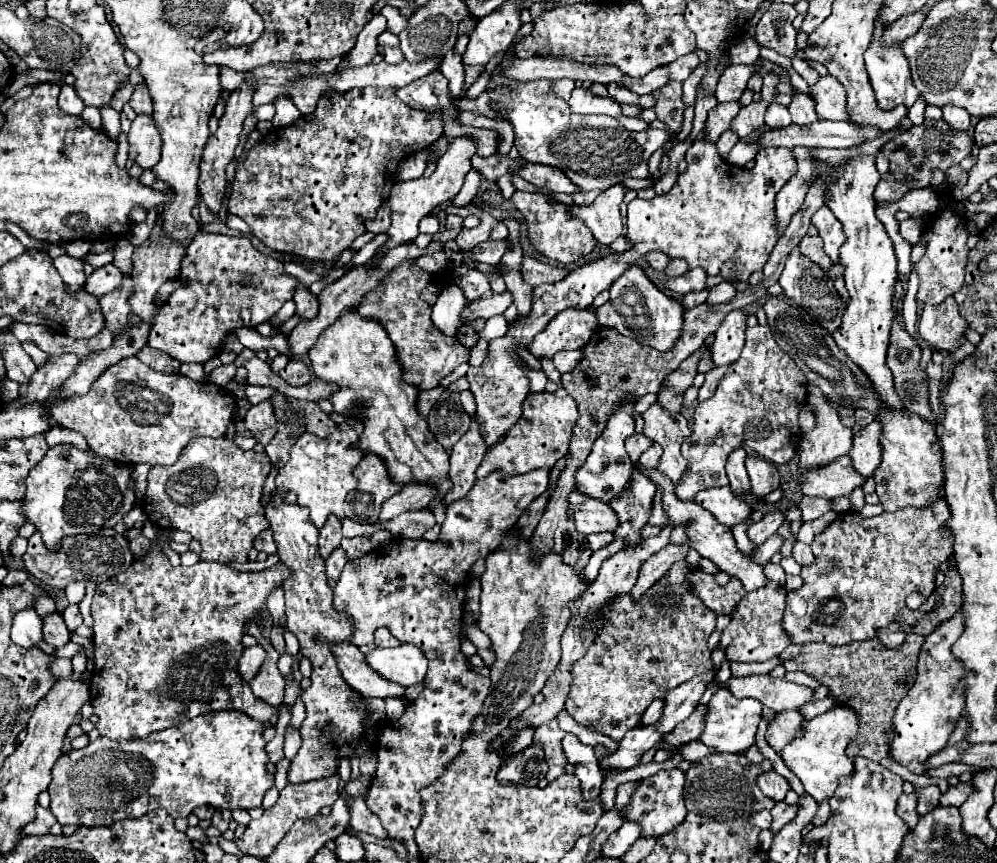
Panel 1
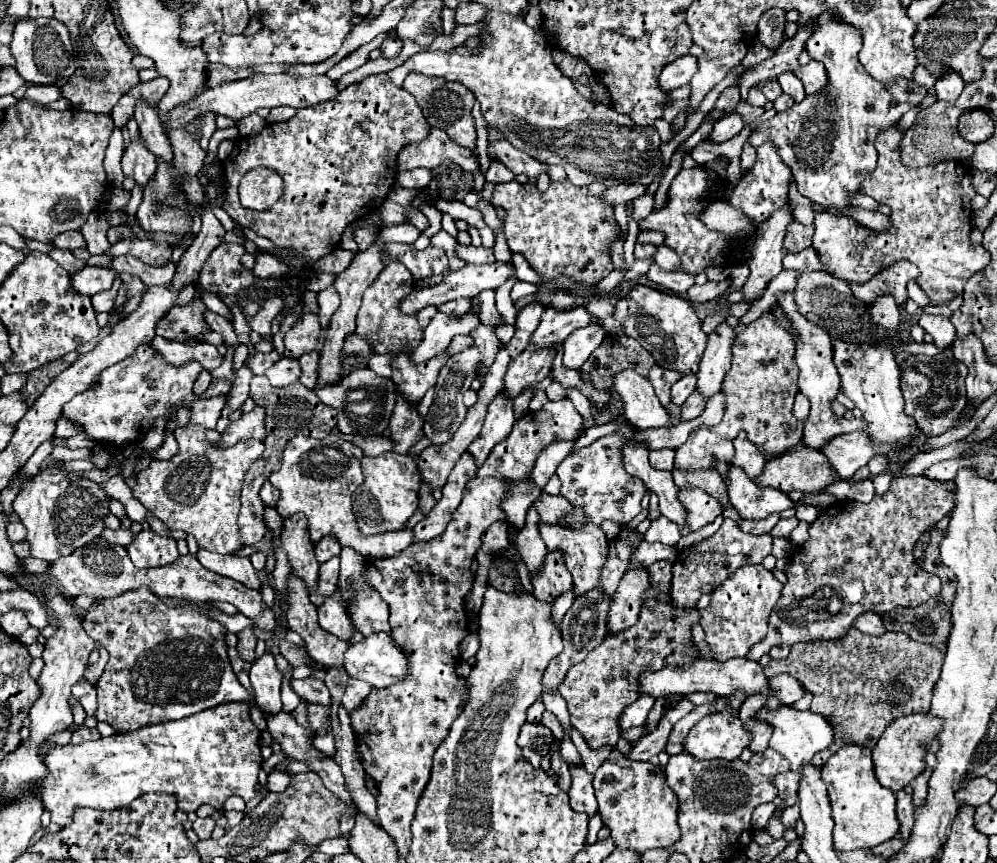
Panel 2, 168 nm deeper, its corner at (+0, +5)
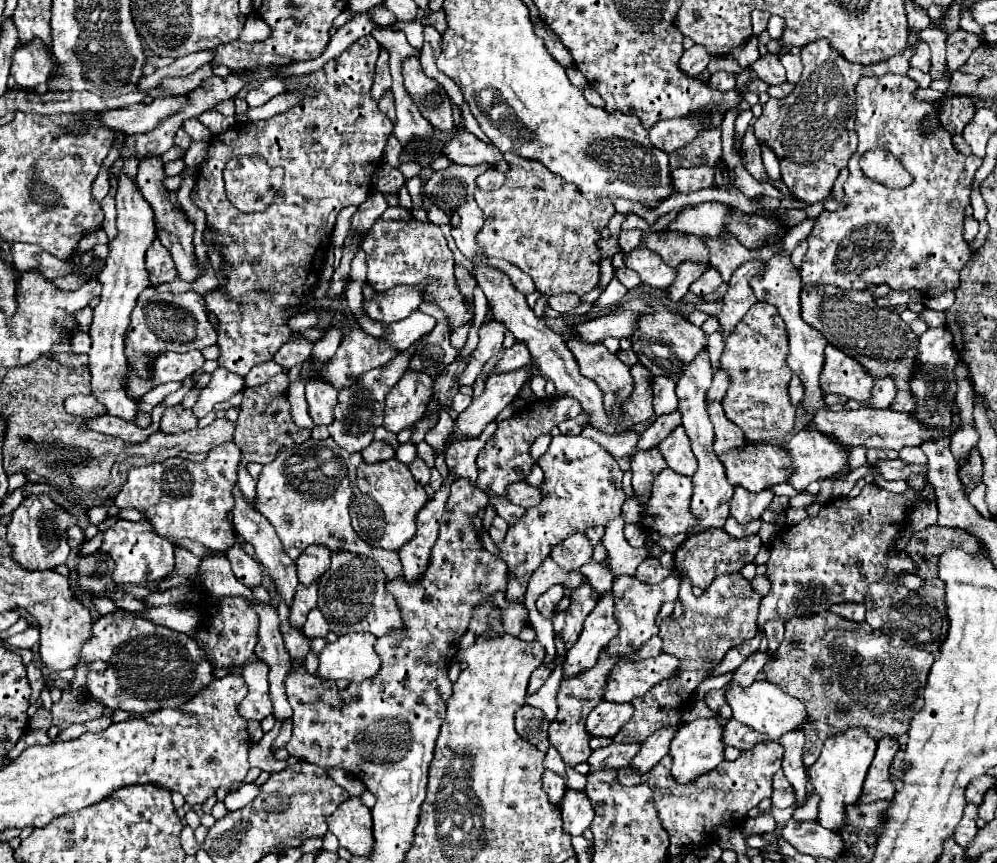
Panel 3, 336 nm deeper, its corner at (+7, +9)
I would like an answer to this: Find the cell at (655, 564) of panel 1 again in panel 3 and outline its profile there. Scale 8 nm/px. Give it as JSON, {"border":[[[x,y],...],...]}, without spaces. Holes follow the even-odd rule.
{"border":[[[611,593],[603,595],[597,601],[597,607],[585,619],[577,643],[571,647],[571,651],[563,661],[563,679],[571,679],[571,675],[579,675],[591,669],[599,659],[599,651],[619,633],[613,609],[615,605]]]}

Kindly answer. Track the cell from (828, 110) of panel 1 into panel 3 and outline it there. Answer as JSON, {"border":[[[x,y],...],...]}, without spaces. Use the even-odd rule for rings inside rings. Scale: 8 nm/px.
{"border":[[[785,53],[785,55],[779,55],[785,71],[787,71],[787,81],[791,83],[797,83],[799,77],[801,77],[801,71],[803,71],[803,65],[801,65],[801,57],[799,55],[793,55],[793,53]]]}

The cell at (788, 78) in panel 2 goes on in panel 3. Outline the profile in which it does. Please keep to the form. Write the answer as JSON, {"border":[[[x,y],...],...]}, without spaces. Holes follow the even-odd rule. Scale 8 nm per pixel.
{"border":[[[767,53],[767,55],[761,55],[753,65],[751,65],[753,73],[765,81],[767,85],[779,85],[785,81],[785,71],[783,71],[783,65],[779,63],[779,57],[773,55],[773,53]]]}

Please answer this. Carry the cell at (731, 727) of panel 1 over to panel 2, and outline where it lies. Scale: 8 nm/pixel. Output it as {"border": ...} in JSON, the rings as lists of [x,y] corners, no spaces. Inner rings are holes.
{"border":[[[718,711],[718,715],[702,717],[684,741],[684,751],[692,753],[696,759],[736,759],[750,745],[750,731],[738,717],[738,711]]]}

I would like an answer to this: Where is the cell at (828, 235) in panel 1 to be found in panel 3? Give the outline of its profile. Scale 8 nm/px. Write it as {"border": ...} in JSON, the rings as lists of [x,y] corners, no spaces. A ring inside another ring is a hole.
{"border":[[[881,75],[863,77],[855,87],[857,113],[855,131],[859,135],[859,147],[849,159],[849,176],[843,185],[845,207],[837,211],[823,211],[809,235],[809,251],[799,267],[801,281],[805,287],[835,285],[841,289],[863,291],[869,285],[889,285],[895,291],[917,289],[925,297],[939,297],[947,289],[959,287],[959,271],[969,261],[969,243],[963,241],[963,215],[969,205],[971,183],[975,171],[981,167],[981,159],[975,155],[961,155],[951,143],[951,133],[937,127],[929,133],[921,133],[921,121],[935,113],[933,101],[921,101],[915,97],[919,85],[909,75]],[[871,149],[887,149],[903,163],[903,167],[913,175],[913,183],[905,189],[889,189],[869,177],[859,169],[859,157]]]}

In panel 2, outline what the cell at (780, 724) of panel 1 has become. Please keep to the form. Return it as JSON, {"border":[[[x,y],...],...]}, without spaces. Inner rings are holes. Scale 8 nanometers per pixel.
{"border":[[[752,719],[752,721],[748,721],[746,729],[750,729],[754,733],[750,749],[754,753],[764,751],[768,747],[768,741],[770,741],[770,725],[768,723],[758,723],[758,719]]]}

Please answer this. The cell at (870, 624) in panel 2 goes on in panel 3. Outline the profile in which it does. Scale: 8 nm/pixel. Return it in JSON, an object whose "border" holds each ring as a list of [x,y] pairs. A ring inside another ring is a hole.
{"border":[[[839,603],[839,607],[831,607],[831,613],[841,615],[849,621],[865,621],[865,607],[863,603]]]}

